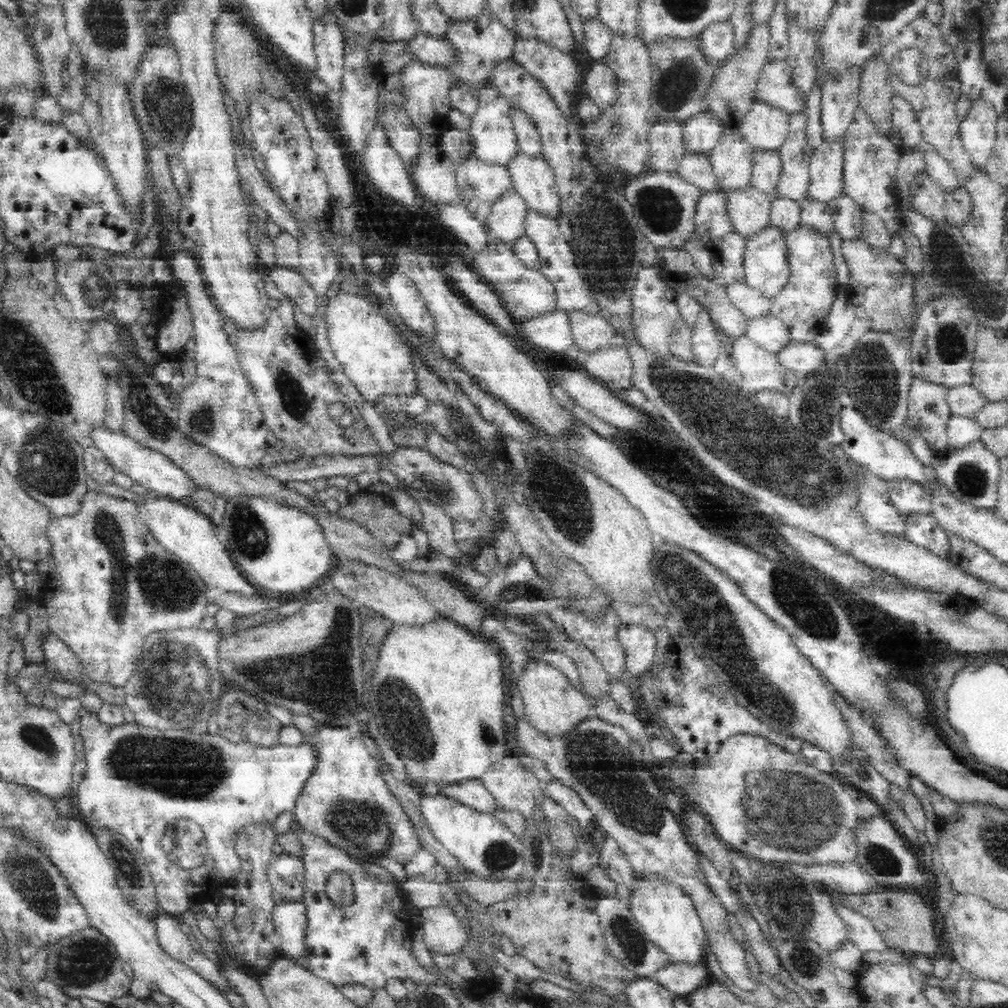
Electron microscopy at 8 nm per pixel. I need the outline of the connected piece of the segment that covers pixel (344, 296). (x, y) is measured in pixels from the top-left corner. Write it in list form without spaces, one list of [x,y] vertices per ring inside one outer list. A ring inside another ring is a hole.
[[[334,290],[329,295],[322,313],[327,344],[340,361],[346,376],[364,398],[377,394],[408,394],[417,392],[416,378],[410,357],[410,346],[397,329],[389,324],[389,318],[370,297]]]

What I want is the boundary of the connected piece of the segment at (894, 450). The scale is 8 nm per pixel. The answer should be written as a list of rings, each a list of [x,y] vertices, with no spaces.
[[[852,406],[843,407],[840,412],[842,413],[843,430],[843,441],[840,446],[844,447],[848,457],[864,465],[886,483],[894,480],[906,480],[912,484],[917,484],[932,496],[938,496],[942,492],[943,482],[938,478],[936,469],[919,462],[909,443],[894,436],[890,431],[874,425],[868,421],[864,414],[854,410]]]

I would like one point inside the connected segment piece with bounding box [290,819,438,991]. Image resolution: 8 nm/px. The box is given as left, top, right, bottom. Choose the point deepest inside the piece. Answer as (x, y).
(367, 943)

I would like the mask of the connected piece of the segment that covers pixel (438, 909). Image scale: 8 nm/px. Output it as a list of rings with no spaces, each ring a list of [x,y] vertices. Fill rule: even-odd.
[[[446,905],[430,906],[420,912],[420,928],[429,950],[442,954],[458,953],[468,942],[464,920]]]

